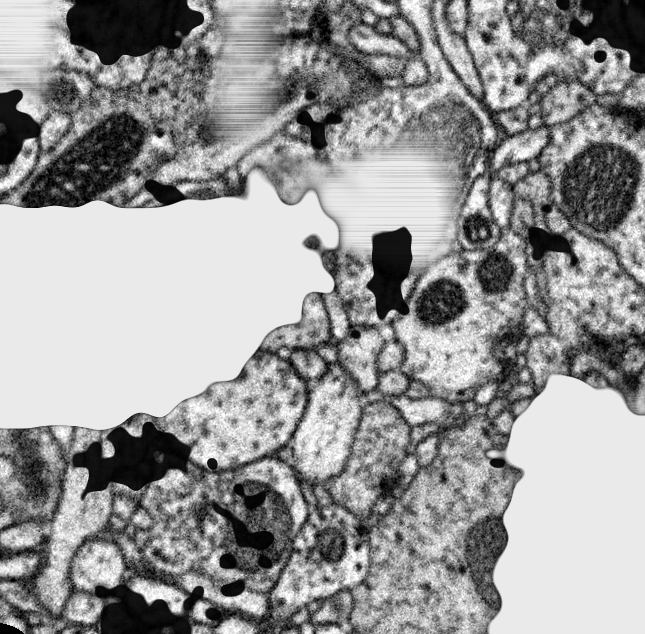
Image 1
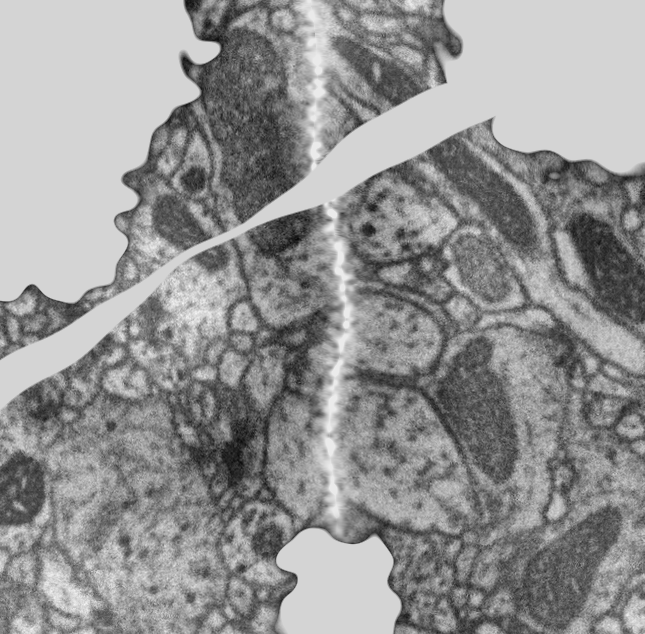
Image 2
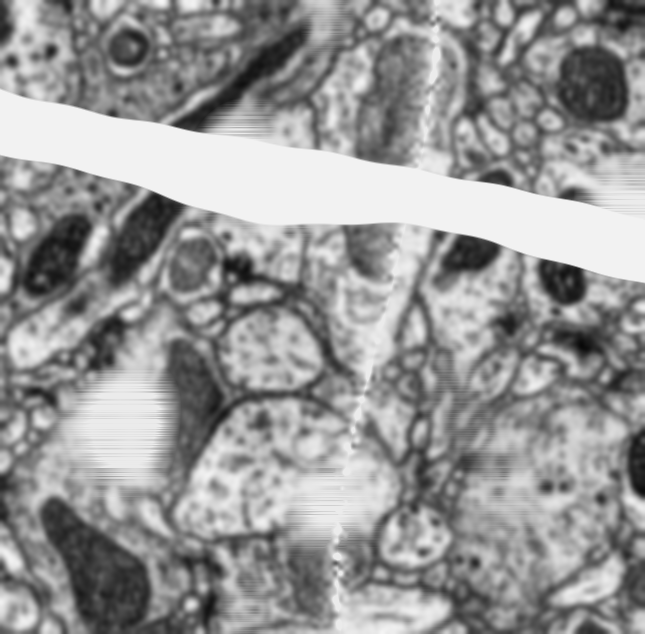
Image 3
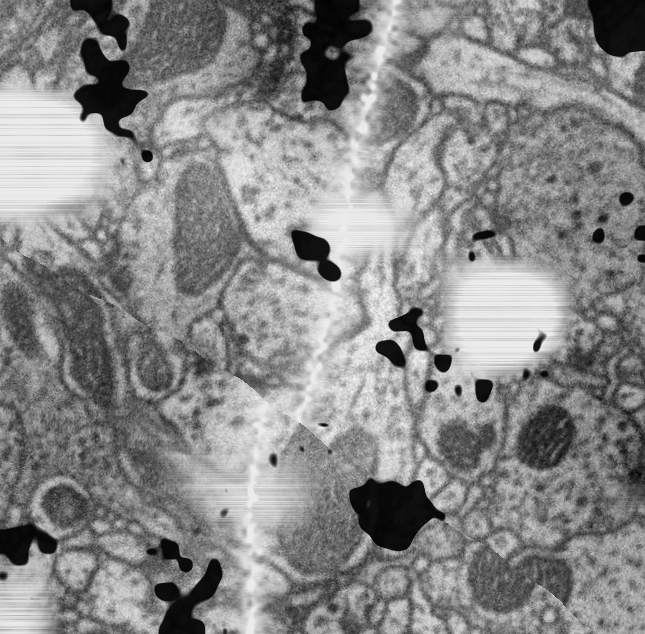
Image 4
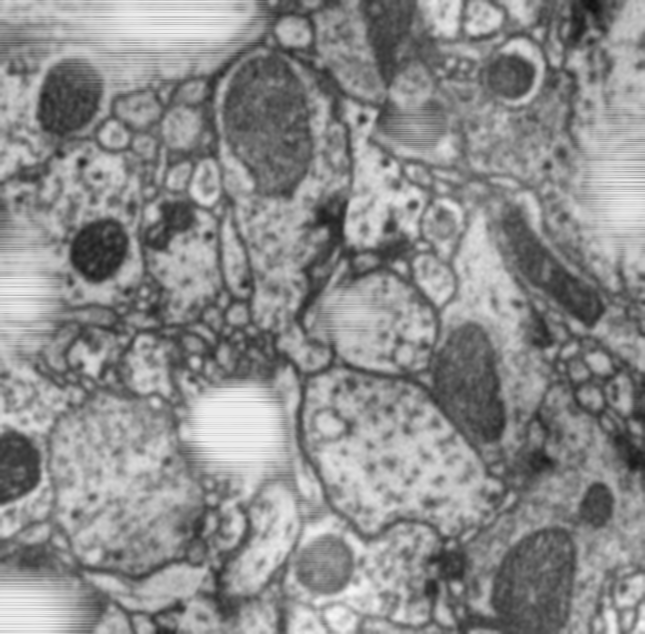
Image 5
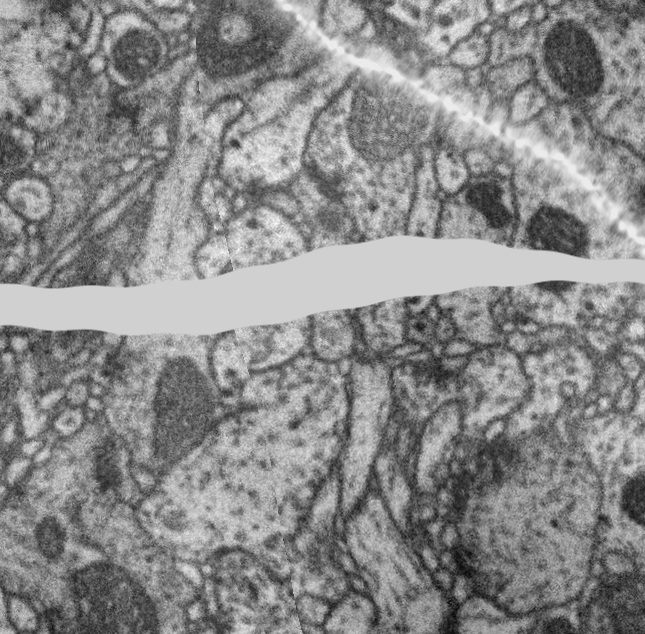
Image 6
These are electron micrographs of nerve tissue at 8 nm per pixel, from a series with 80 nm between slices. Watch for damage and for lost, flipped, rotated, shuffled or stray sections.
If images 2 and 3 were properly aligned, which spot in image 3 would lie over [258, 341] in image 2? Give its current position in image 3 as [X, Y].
[395, 368]

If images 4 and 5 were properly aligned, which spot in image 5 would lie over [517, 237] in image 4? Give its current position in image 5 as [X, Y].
[174, 438]

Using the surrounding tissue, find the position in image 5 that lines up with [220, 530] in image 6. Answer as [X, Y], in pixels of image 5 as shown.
[430, 504]

